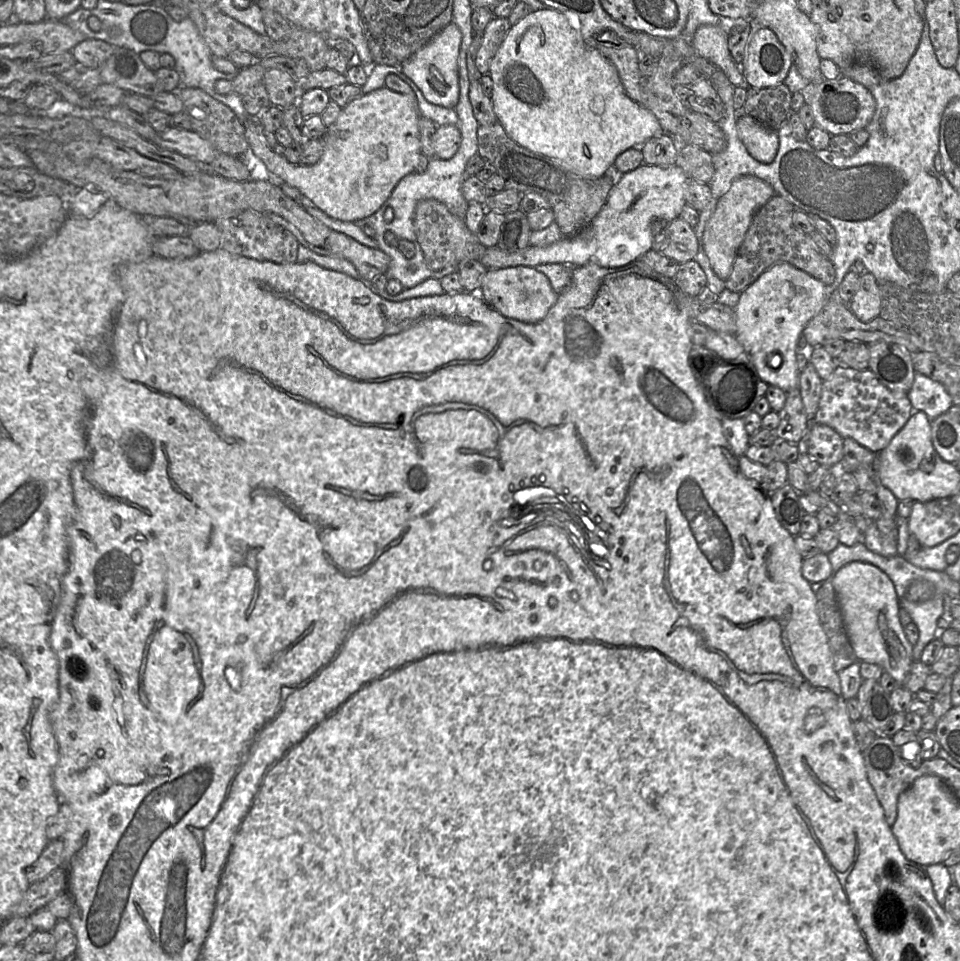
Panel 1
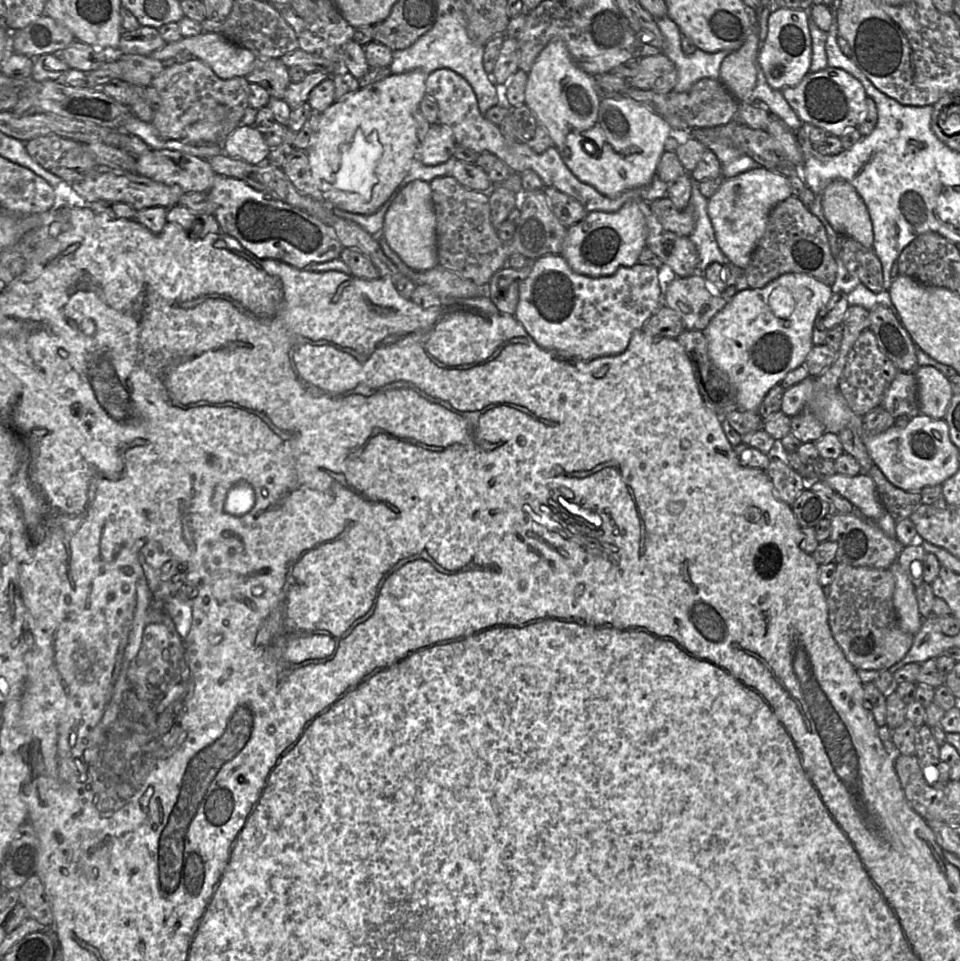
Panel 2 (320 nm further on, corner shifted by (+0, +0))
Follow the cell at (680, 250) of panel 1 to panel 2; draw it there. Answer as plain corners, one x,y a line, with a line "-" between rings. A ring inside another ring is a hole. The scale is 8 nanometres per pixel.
667,196
651,201
650,207
665,230
685,237
693,233
696,213
691,203
685,208
679,208

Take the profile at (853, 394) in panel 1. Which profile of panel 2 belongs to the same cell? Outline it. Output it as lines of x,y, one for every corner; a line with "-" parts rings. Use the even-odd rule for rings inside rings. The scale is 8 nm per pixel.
899,372
885,391
880,407
893,417
911,419
920,413
917,381
913,373

